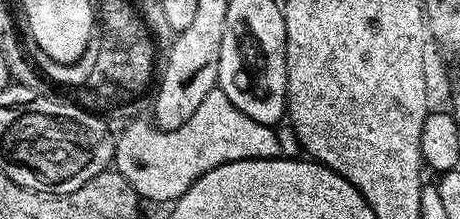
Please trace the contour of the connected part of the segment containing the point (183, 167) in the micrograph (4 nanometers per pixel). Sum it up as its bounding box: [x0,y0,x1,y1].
[113,88,281,203]

